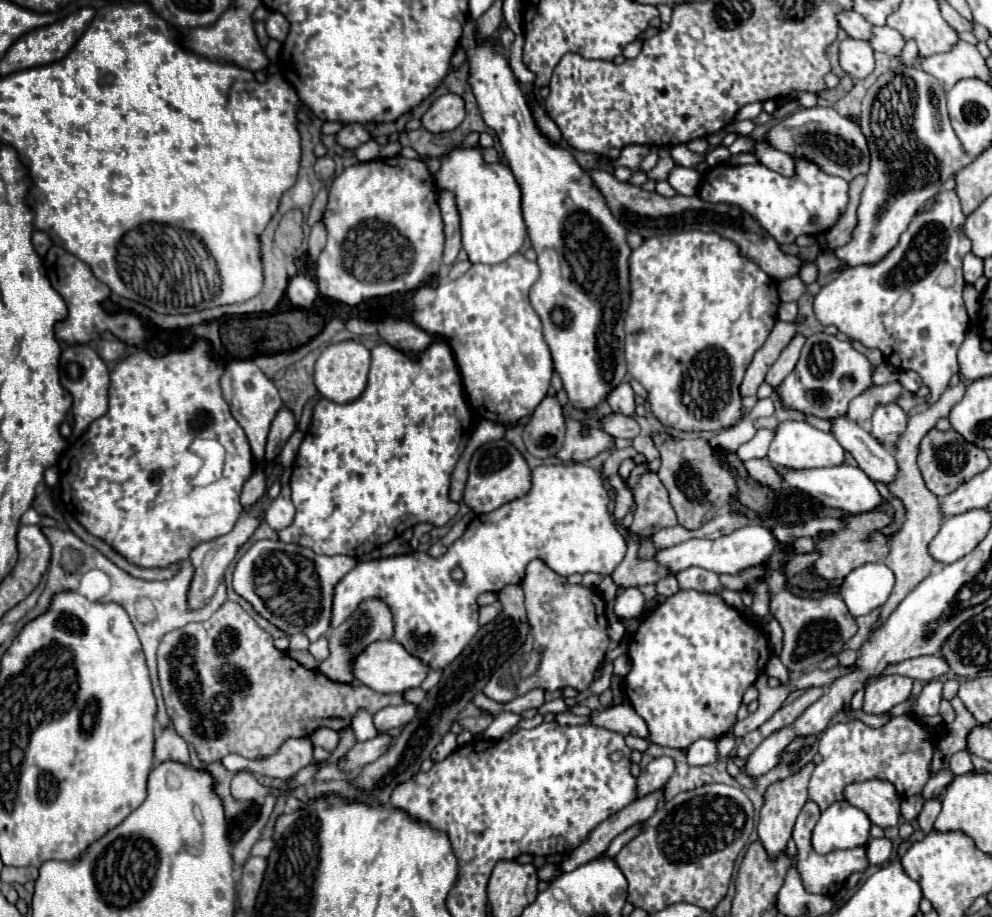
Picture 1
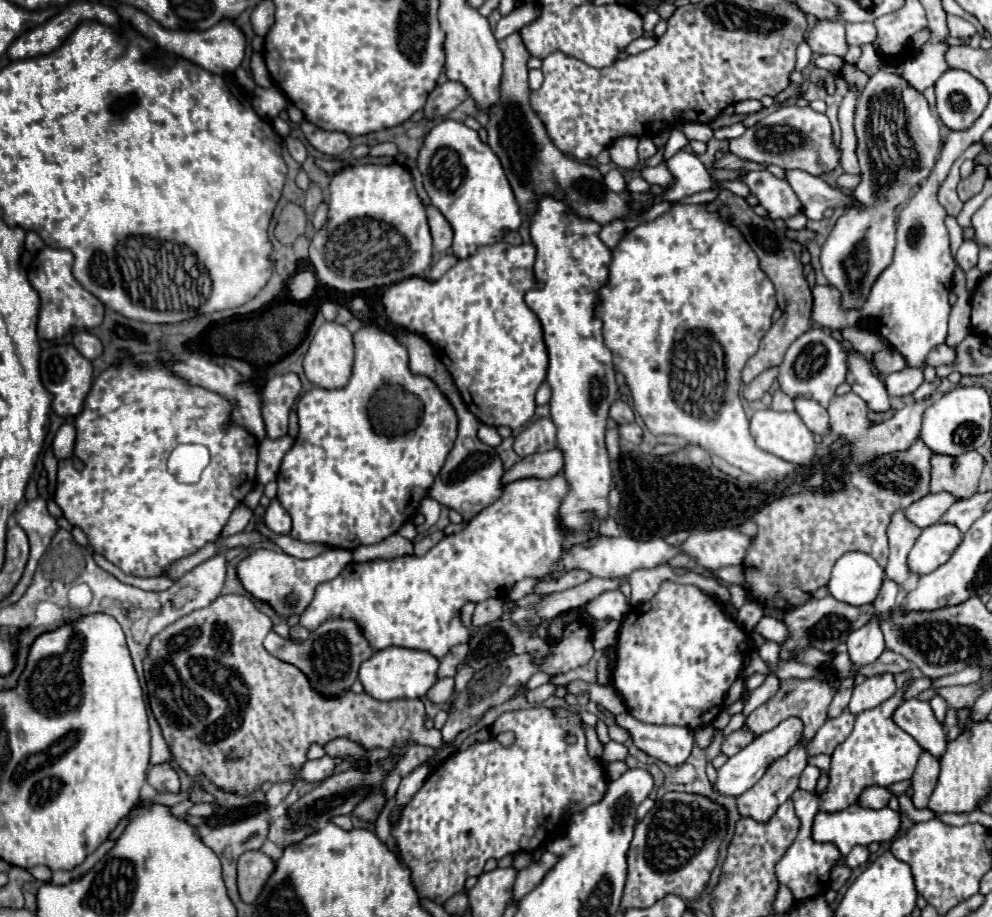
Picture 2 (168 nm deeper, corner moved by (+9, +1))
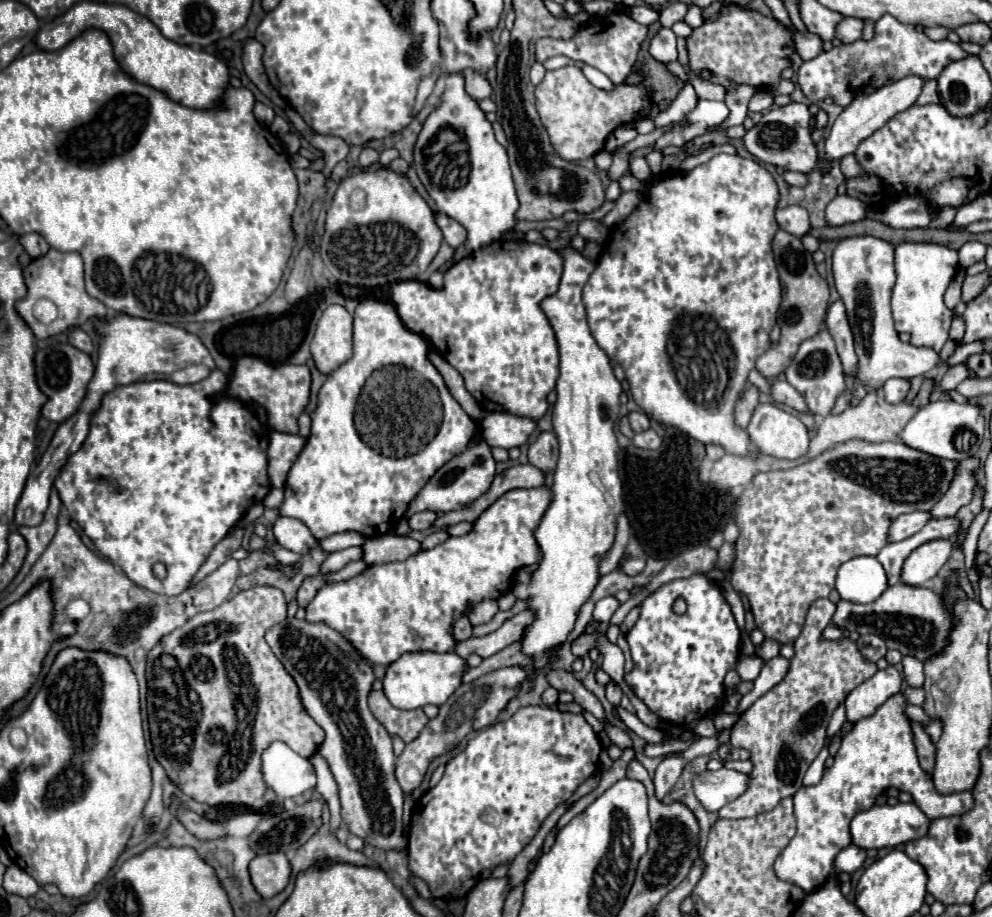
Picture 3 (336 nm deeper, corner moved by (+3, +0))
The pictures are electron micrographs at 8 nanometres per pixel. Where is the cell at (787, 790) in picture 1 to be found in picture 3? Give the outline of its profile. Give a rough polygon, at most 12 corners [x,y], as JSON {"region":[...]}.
{"region":[[814,601],[788,675],[730,743],[752,781],[720,817],[792,797],[842,699],[878,669],[850,639],[822,641],[836,605]]}

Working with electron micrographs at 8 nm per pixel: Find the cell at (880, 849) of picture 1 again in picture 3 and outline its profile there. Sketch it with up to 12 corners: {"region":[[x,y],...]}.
{"region":[[848,845],[838,853],[834,869],[854,873],[866,861],[866,851]]}

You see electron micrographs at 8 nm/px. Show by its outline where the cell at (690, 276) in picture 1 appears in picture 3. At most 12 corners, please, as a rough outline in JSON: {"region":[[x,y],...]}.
{"region":[[716,155],[660,177],[584,287],[636,405],[734,423],[782,285],[778,189]]}

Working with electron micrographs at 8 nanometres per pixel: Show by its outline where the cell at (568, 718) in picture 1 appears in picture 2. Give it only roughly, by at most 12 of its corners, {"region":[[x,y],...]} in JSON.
{"region":[[586,726],[588,754],[594,760],[602,758],[602,744],[596,730]]}

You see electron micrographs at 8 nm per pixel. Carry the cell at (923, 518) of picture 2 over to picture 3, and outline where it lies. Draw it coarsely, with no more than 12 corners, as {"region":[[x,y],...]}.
{"region":[[928,511],[904,513],[890,525],[890,541],[918,533],[932,515]]}

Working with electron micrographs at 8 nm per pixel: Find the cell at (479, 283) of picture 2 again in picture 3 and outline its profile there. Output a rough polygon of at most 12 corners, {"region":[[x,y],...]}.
{"region":[[494,241],[444,287],[390,287],[400,321],[484,411],[540,421],[562,257]]}

